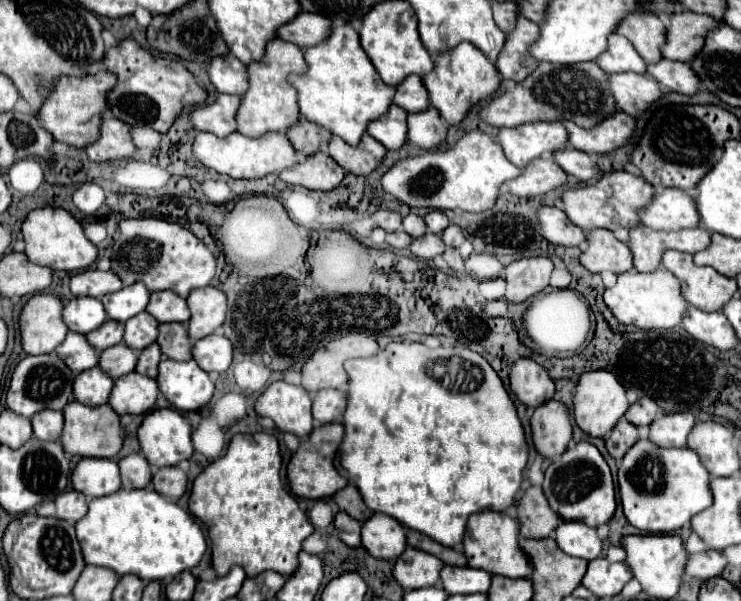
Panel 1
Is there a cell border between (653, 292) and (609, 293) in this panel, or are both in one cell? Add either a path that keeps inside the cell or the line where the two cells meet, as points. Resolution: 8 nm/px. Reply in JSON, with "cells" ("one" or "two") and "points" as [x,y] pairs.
{"cells":"one","points":[[631,296]]}

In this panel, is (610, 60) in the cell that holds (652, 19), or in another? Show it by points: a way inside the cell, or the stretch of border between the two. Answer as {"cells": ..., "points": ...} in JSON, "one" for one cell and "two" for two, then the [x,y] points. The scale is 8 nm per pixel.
{"cells":"two","points":[[615,33],[625,36],[646,64]]}

